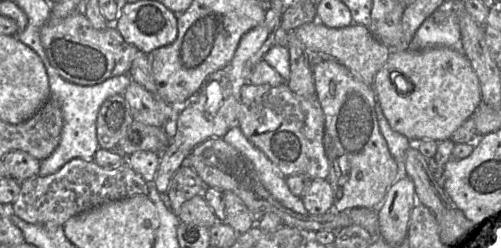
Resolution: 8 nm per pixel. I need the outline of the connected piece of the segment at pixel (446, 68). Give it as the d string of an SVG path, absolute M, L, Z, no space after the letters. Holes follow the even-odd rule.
M449 47L428 48L421 51L414 49L392 50L388 60L378 71L373 89L376 93L383 114L391 128L412 140L434 140L442 142L449 140L453 133L472 117L479 104L483 101L481 87L469 58L464 52ZM401 73L410 83L405 93L396 90L392 75Z

